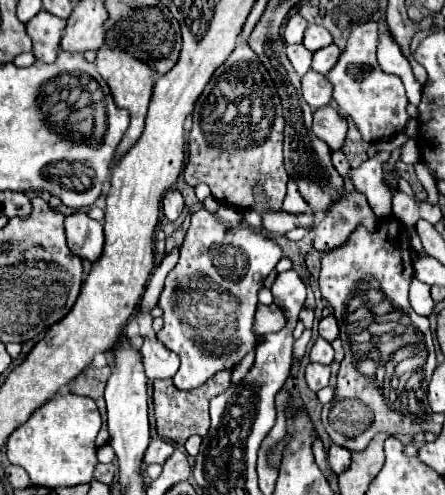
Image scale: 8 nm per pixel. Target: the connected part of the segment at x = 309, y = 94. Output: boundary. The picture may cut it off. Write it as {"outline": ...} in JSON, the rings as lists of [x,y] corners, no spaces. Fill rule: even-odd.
{"outline":[[[309,70],[303,78],[301,78],[301,90],[303,90],[303,98],[305,102],[317,110],[321,106],[327,106],[333,98],[333,86],[329,84],[329,80],[319,74],[319,72],[313,72]]]}

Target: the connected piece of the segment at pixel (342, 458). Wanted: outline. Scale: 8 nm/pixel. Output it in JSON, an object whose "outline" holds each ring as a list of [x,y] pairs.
{"outline":[[[331,444],[331,446],[329,446],[327,456],[329,456],[329,464],[331,464],[331,468],[333,468],[333,472],[335,472],[335,474],[341,474],[343,470],[347,470],[347,468],[349,468],[351,452],[349,452],[347,448],[337,446],[337,444]]]}

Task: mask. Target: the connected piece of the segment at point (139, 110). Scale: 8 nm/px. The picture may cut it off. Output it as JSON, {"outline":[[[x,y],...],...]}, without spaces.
{"outline":[[[103,44],[103,48],[97,52],[97,60],[95,60],[95,68],[97,72],[103,76],[103,80],[109,84],[111,92],[113,92],[113,100],[119,108],[125,108],[129,110],[131,114],[131,124],[121,140],[121,144],[117,146],[117,152],[115,152],[115,160],[121,160],[129,148],[135,144],[135,140],[141,138],[143,134],[143,128],[145,128],[145,116],[147,116],[147,106],[151,102],[151,92],[153,92],[153,80],[151,80],[151,74],[153,70],[143,64],[141,60],[135,60],[133,56],[129,56],[127,52],[121,52],[119,48],[109,48]]]}

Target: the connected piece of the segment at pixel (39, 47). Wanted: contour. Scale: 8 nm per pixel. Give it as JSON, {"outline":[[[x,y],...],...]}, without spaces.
{"outline":[[[41,10],[35,18],[31,18],[25,28],[29,38],[33,40],[33,54],[39,62],[53,62],[59,52],[59,40],[63,36],[65,20]]]}

